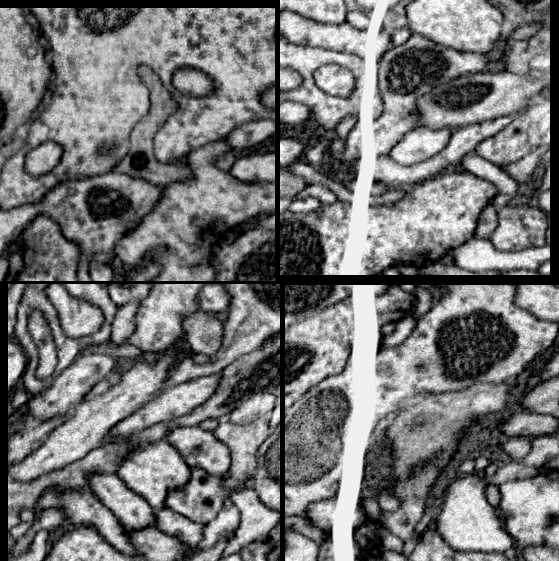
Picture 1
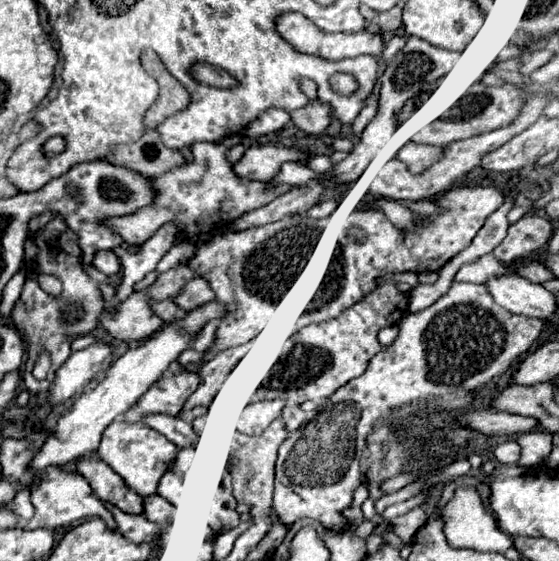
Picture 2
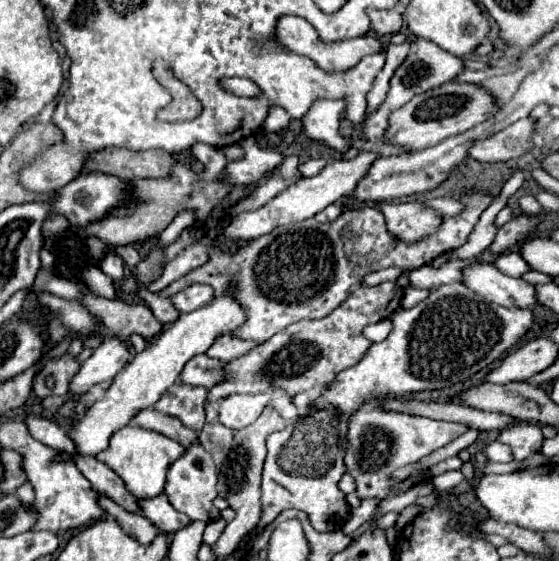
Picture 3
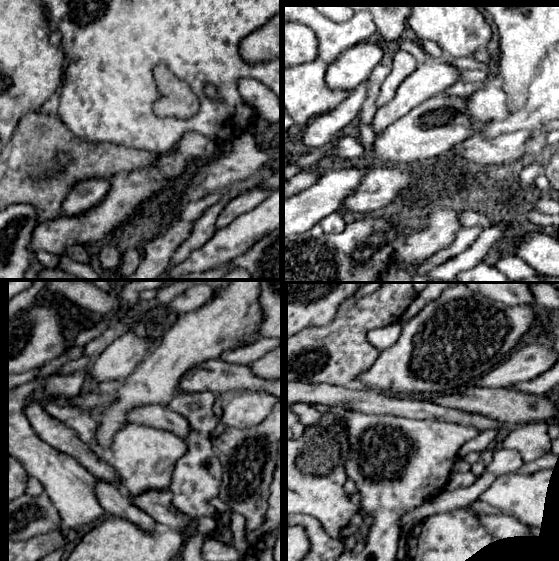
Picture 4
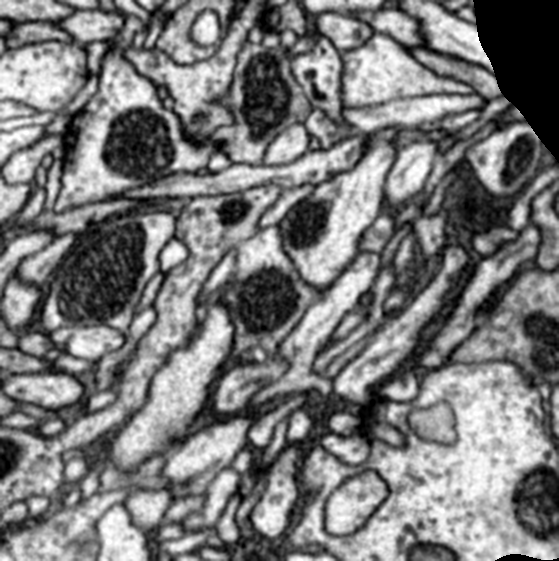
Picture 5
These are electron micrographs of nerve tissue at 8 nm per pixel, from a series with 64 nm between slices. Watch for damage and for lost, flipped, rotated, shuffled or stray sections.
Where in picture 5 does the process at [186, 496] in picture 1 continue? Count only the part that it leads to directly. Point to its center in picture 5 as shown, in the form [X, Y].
[318, 71]

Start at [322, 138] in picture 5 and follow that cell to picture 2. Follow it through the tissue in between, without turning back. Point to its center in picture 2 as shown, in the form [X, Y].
[168, 395]

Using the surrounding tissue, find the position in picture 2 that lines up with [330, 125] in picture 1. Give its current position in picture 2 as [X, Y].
[342, 131]

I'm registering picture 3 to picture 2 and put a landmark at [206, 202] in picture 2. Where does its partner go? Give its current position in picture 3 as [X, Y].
[210, 204]

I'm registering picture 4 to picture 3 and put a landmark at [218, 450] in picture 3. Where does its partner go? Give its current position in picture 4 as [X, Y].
[226, 451]

